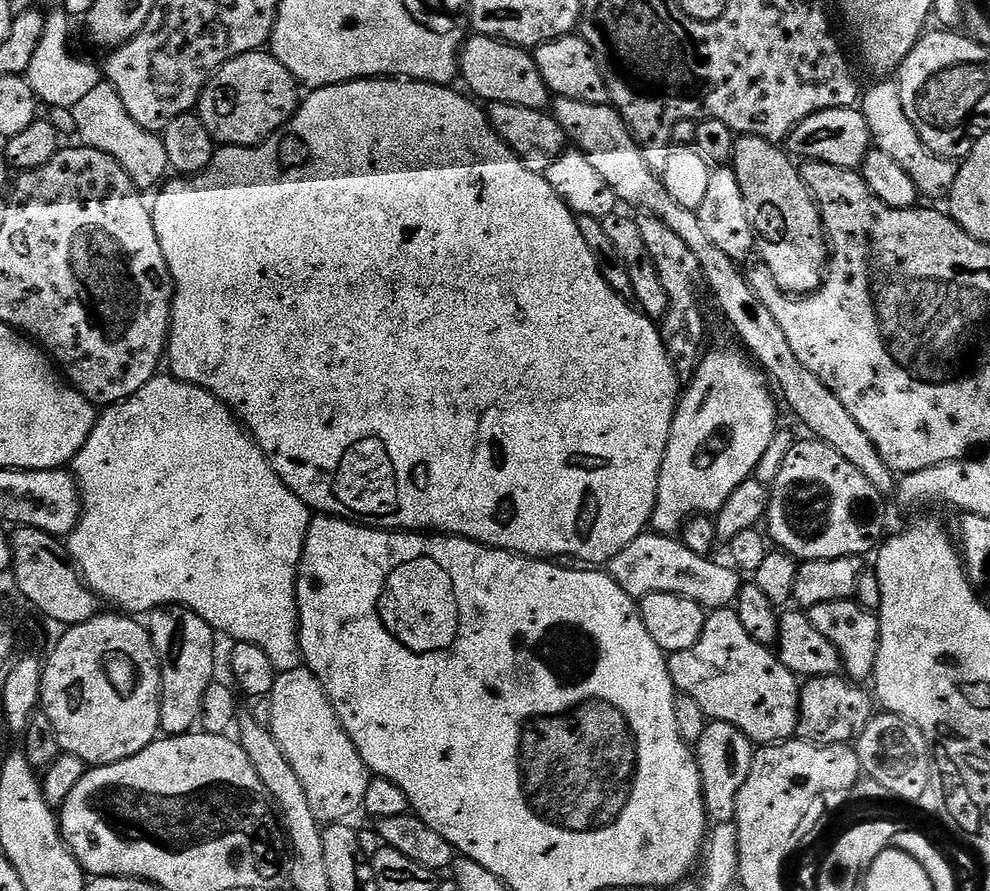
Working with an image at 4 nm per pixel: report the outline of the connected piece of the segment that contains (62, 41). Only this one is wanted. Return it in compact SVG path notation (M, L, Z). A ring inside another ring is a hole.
M62 6L45 13L41 38L24 75L37 99L47 107L72 108L102 82L102 72L97 65L95 67L86 60L79 61L70 54L70 23L72 18Z

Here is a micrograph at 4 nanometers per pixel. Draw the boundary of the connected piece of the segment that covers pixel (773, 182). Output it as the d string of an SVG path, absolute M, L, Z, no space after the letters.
M741 136L737 139L730 167L736 172L738 186L742 186L742 198L746 198L746 210L756 231L756 248L762 259L763 267L774 278L774 282L789 296L806 296L819 289L824 283L826 265L830 259L830 248L826 243L824 224L820 220L820 209L812 191L800 177L799 167L790 159L787 151L757 136Z

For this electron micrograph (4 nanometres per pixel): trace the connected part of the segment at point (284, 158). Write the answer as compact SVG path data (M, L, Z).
M369 78L369 79L366 79L366 80L351 80L351 81L350 81L350 82L346 82L346 83L345 83L345 84L331 84L331 85L330 85L330 86L326 86L326 87L325 87L325 88L314 88L314 89L311 89L311 91L309 91L309 92L308 92L308 93L307 93L307 95L308 95L308 97L306 97L306 98L305 98L305 100L304 100L304 97L303 97L303 99L301 99L301 100L300 100L300 101L299 101L299 104L298 104L298 107L297 107L297 109L296 109L296 111L295 111L295 112L293 112L293 114L292 114L292 116L291 116L291 117L290 117L290 119L288 119L288 120L287 120L287 121L286 121L286 123L284 123L284 125L283 125L283 126L282 126L282 127L280 127L280 128L279 128L279 130L278 130L278 131L277 131L277 132L272 132L272 133L270 133L270 134L269 134L269 135L268 135L268 136L265 136L265 137L264 137L264 139L263 139L263 141L262 141L262 142L261 142L261 143L259 143L259 144L257 144L257 145L255 145L255 146L224 146L224 147L221 147L221 148L220 148L220 149L219 149L219 151L217 151L217 152L216 152L216 153L215 153L215 155L213 155L213 157L212 157L212 160L211 160L211 161L209 161L209 163L208 163L208 166L207 166L207 168L205 168L205 169L204 169L204 171L203 171L203 172L201 172L201 173L199 173L199 174L196 174L196 175L193 175L193 176L192 176L192 177L191 177L191 178L172 178L172 179L176 179L176 180L172 180L172 179L169 179L169 180L168 180L168 181L167 181L167 183L165 183L165 184L164 184L164 185L163 185L163 187L161 187L161 188L160 188L160 189L159 189L159 191L157 191L157 192L156 192L156 193L155 193L155 195L156 195L156 194L157 194L157 196L156 196L156 201L154 201L154 202L153 202L153 201L151 201L151 204L150 204L150 211L151 211L151 213L152 213L152 221L153 221L153 222L154 222L154 234L158 234L158 242L159 242L159 243L160 243L160 245L161 245L161 246L162 246L162 254L163 254L163 255L164 255L164 257L165 257L165 258L166 258L166 266L167 266L167 267L168 267L168 269L169 269L169 270L170 270L170 274L171 274L171 275L172 275L172 283L173 283L173 285L174 285L174 291L173 291L173 293L172 293L172 327L171 327L171 329L170 329L170 331L169 331L169 333L168 333L168 346L167 346L167 349L166 349L166 364L169 364L169 366L170 366L170 367L172 367L172 368L169 368L169 369L170 369L170 372L171 372L171 375L173 375L173 376L175 376L175 377L176 377L176 379L177 379L177 380L185 380L185 382L187 382L187 384L196 384L196 385L198 385L198 387L200 387L200 388L204 388L204 389L206 389L206 391L208 391L208 392L212 392L212 393L214 393L214 395L215 395L215 396L217 396L217 397L218 397L218 398L219 398L219 399L220 399L220 401L221 401L221 402L222 402L222 403L224 403L224 404L225 404L225 406L226 406L226 407L227 407L227 408L230 408L230 409L232 409L232 411L233 411L233 413L235 413L235 415L236 415L236 416L237 416L237 417L238 417L238 419L239 419L239 421L240 421L240 423L241 423L241 424L243 424L243 425L244 425L244 427L245 427L245 429L247 429L247 431L248 431L248 432L249 432L249 433L250 433L250 435L251 435L251 437L252 437L252 439L253 439L253 440L255 440L255 441L256 441L256 444L257 444L257 446L258 446L258 447L259 447L259 448L261 448L261 449L262 449L262 450L263 450L263 452L264 452L264 456L265 456L265 457L266 457L266 459L268 459L268 461L269 461L269 462L270 462L270 466L271 466L271 467L272 467L272 469L274 469L274 471L276 471L276 473L277 473L277 474L278 474L278 478L282 478L282 482L283 482L283 483L284 483L284 485L286 485L286 487L287 487L287 488L288 488L288 489L290 489L290 490L291 490L291 492L292 492L292 493L293 493L293 494L295 494L295 495L296 495L296 496L297 496L297 498L299 498L299 499L300 499L300 501L301 501L301 502L302 502L302 503L303 503L303 504L304 504L304 505L306 505L306 507L307 507L307 508L309 508L309 509L310 509L310 510L311 510L311 511L312 511L312 512L313 512L313 513L316 513L316 514L323 514L323 515L325 515L325 516L335 516L335 517L336 517L336 519L338 519L338 520L349 520L349 522L351 522L351 523L352 523L352 524L362 524L362 525L364 525L364 527L366 527L366 528L379 528L379 529L381 529L381 530L403 530L403 531L405 531L405 532L419 532L419 533L423 533L423 532L424 532L424 531L425 531L425 530L427 530L427 531L428 531L428 532L429 532L429 533L432 533L432 534L443 534L443 535L446 535L446 536L463 536L463 537L464 537L464 539L465 539L465 540L473 540L473 541L474 541L474 542L478 542L478 543L479 543L479 544L484 544L484 545L485 545L485 546L486 546L486 547L487 547L487 548L501 548L501 549L502 549L502 550L503 550L503 551L504 551L504 552L515 552L515 553L516 553L516 555L518 555L518 556L530 556L530 557L533 557L533 558L560 558L560 557L556 557L556 556L573 556L573 558L574 558L574 559L576 559L576 560L573 560L573 561L576 561L576 562L583 562L583 563L584 563L584 564L585 564L585 565L588 565L588 566L604 566L604 565L607 565L607 563L608 563L608 561L610 561L610 560L612 560L612 559L613 559L613 558L614 558L614 554L618 554L618 550L623 550L623 549L624 549L624 548L625 548L625 547L626 547L626 546L630 546L630 542L634 542L634 538L638 538L638 537L639 537L639 536L640 536L640 535L641 535L641 534L642 534L642 533L644 533L644 531L645 531L645 530L646 530L646 529L647 529L647 528L648 528L648 527L649 527L649 525L651 525L651 522L652 522L652 511L653 511L653 510L654 510L654 506L655 506L655 505L656 505L656 495L657 495L657 494L658 494L658 478L659 478L659 477L660 477L660 471L661 471L661 470L662 470L662 462L663 462L663 461L664 461L664 455L665 455L665 454L666 454L666 446L667 446L667 445L668 445L668 439L669 439L669 438L670 438L670 430L671 430L671 429L672 429L672 419L673 419L673 418L674 418L674 414L675 414L675 413L676 413L676 405L677 405L677 404L679 404L679 403L680 403L680 397L681 397L681 395L682 395L682 380L681 380L681 377L679 377L679 376L677 376L677 374L676 374L676 366L675 366L675 363L674 363L674 362L673 362L673 361L672 361L672 360L671 360L671 359L670 359L670 358L669 358L669 356L668 356L668 351L667 351L667 350L666 350L666 346L665 346L665 345L664 345L664 337L663 337L663 335L662 335L662 332L661 332L661 329L660 329L660 328L659 328L659 327L657 327L657 325L656 325L656 324L655 324L655 323L654 323L654 321L653 321L653 320L652 320L652 319L650 319L650 317L649 317L649 316L646 316L646 315L644 315L644 313L643 313L643 312L641 312L641 311L640 311L640 309L639 309L639 307L636 307L636 306L633 306L633 305L632 305L632 304L631 304L631 303L629 303L629 301L628 301L628 300L627 300L627 299L625 299L625 297L623 297L623 296L619 296L619 294L618 294L618 293L616 293L616 291L615 291L615 290L614 290L614 289L612 289L612 288L611 288L611 286L609 286L609 284L608 284L608 283L607 283L607 282L606 282L606 278L605 278L605 277L604 277L604 275L602 275L602 274L601 274L601 273L600 273L600 267L599 267L599 266L598 266L598 262L597 262L597 261L596 261L596 259L595 259L595 258L594 258L594 254L590 254L590 246L586 246L586 238L582 238L582 230L581 230L581 229L580 229L580 222L579 222L579 219L578 219L578 217L577 217L577 215L576 215L576 213L575 213L575 212L571 212L571 210L570 210L570 209L569 209L569 208L568 208L568 207L567 207L567 206L566 206L566 202L562 202L562 198L558 198L558 194L554 194L554 186L550 186L550 182L549 182L549 181L548 181L548 180L547 180L547 179L546 179L546 177L545 177L545 176L543 176L543 174L541 174L541 173L540 173L540 172L539 172L539 171L537 171L537 169L535 169L535 168L529 168L529 167L528 167L528 165L527 165L527 164L524 164L524 163L522 163L522 161L520 161L520 160L519 160L519 159L518 159L518 157L517 157L517 156L515 156L515 155L514 155L514 153L512 153L512 152L511 152L511 151L510 151L510 150L509 150L509 149L508 149L508 148L505 148L505 147L504 147L504 143L503 143L503 142L502 142L502 141L500 141L500 136L499 136L499 135L498 135L498 134L497 134L497 133L496 133L496 131L494 131L494 129L492 129L492 124L491 124L491 123L490 123L490 122L489 122L489 121L488 121L488 113L487 113L487 111L485 111L485 109L484 109L484 108L483 108L483 107L481 107L481 105L480 105L480 104L479 104L479 103L477 103L477 101L476 101L476 100L475 100L475 99L472 99L472 98L469 98L469 97L468 97L468 96L467 96L467 95L465 95L465 93L464 93L464 92L463 92L463 91L460 91L460 92L461 92L461 93L460 93L460 92L455 92L455 90L454 90L454 89L455 89L455 87L452 87L452 86L445 86L445 85L442 85L442 84L427 84L427 82L425 82L425 80L406 80L406 79L403 79L403 78Z

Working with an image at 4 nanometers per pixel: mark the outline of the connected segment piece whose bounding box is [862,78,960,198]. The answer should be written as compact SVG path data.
M888 78L876 83L880 84L874 85L869 92L867 89L862 96L862 111L872 135L873 145L881 148L886 154L890 154L890 158L894 158L894 162L898 162L898 166L902 166L902 170L906 170L906 174L910 174L910 182L914 182L921 197L947 197L952 191L956 175L960 172L960 164L934 154L928 149L926 142L922 142L922 138L918 134L918 130L914 130L910 118L906 118L906 110L902 110L899 83Z

